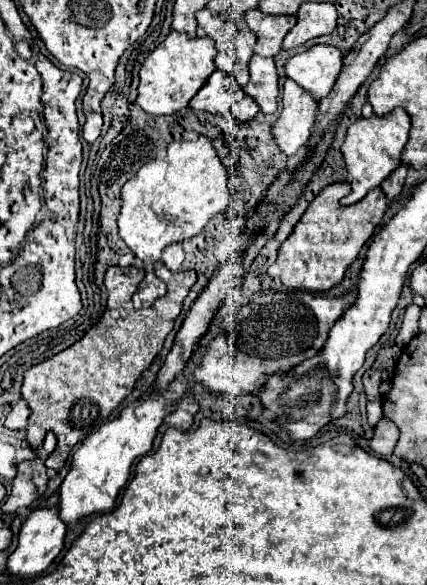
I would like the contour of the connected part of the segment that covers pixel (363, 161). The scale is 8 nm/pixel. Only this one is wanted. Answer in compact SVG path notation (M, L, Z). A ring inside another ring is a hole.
M396 108L396 110L388 112L386 116L372 114L370 118L358 118L348 128L346 140L340 146L340 150L342 150L344 162L346 162L348 182L352 186L352 192L340 200L342 206L356 204L360 198L364 198L368 194L368 190L372 190L376 186L380 186L388 198L396 198L400 194L406 172L408 172L408 166L402 164L402 160L400 160L400 152L402 152L404 144L408 142L408 132L410 132L410 118L402 108ZM398 166L400 166L400 170L396 170ZM392 170L396 170L396 174L390 174Z

